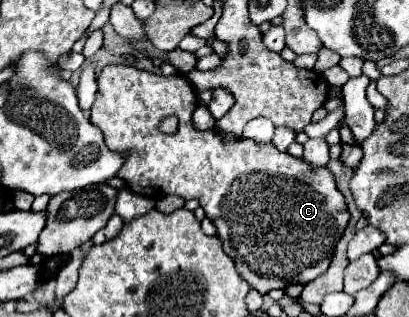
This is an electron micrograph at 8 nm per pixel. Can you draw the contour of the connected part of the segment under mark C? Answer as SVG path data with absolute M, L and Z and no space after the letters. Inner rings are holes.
M122 64L104 66L98 74L98 94L90 122L102 130L108 148L124 154L124 166L118 178L122 178L132 192L148 198L154 196L158 200L164 198L164 194L176 194L184 200L198 198L206 216L216 222L224 252L234 260L242 278L260 294L298 282L306 284L324 274L332 260L332 250L350 220L344 196L336 188L332 172L326 168L310 168L302 158L278 152L274 144L260 146L248 138L226 144L216 130L198 132L192 126L196 102L196 94L182 74L164 78ZM168 116L178 116L180 120L174 134L164 134L158 128Z

